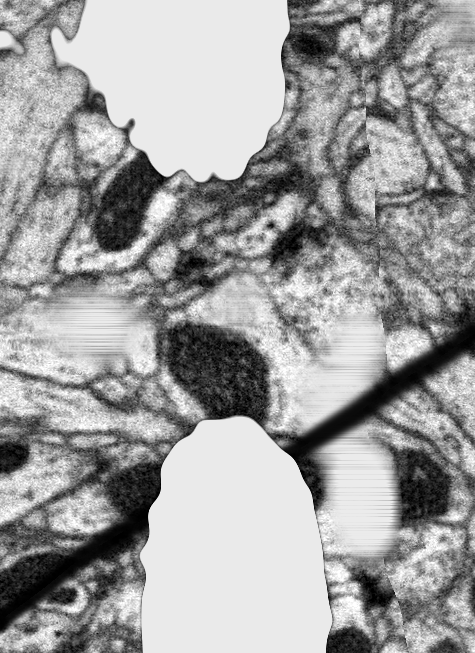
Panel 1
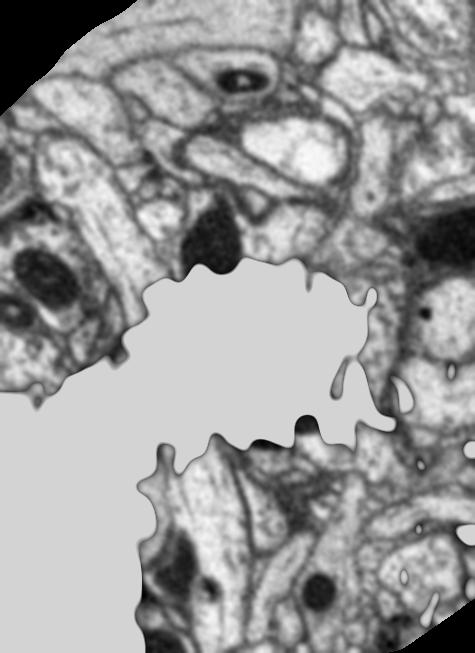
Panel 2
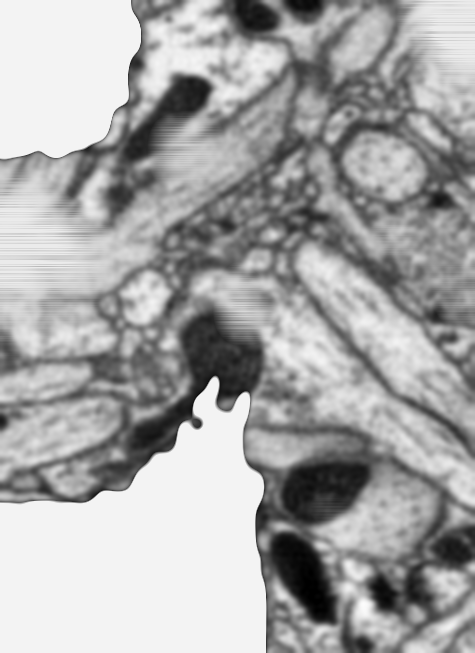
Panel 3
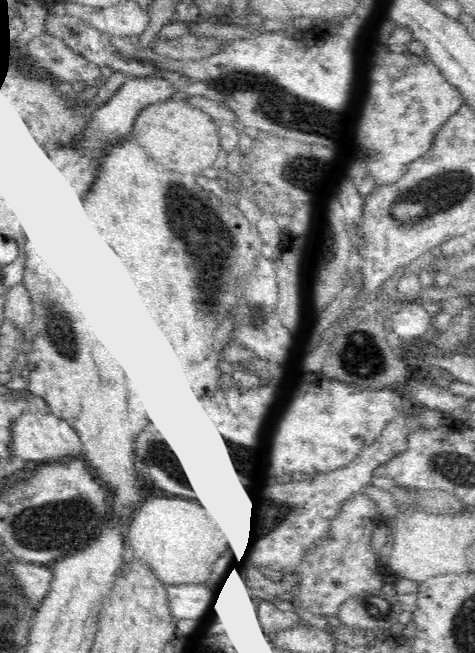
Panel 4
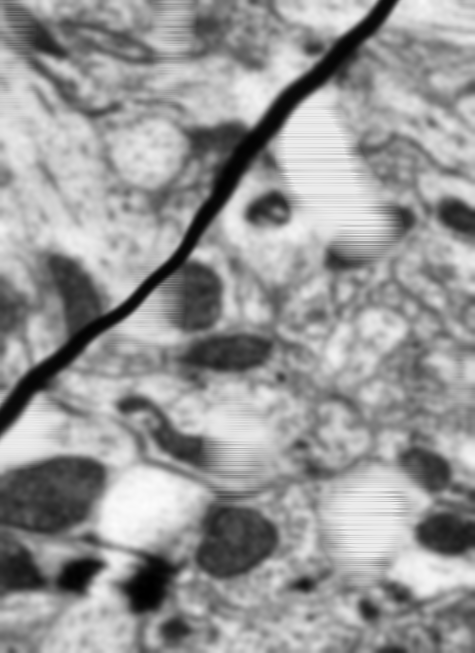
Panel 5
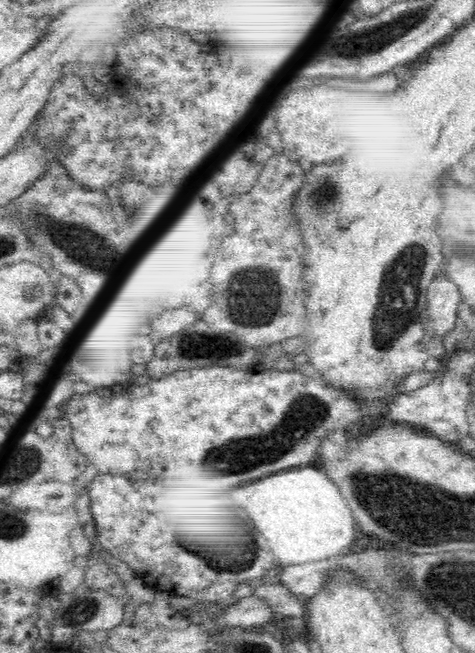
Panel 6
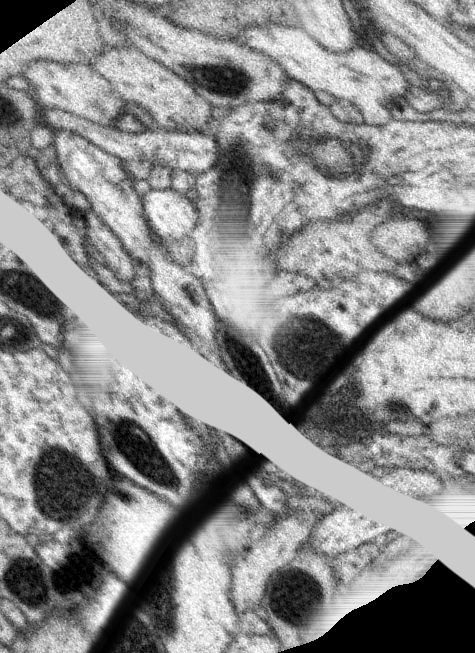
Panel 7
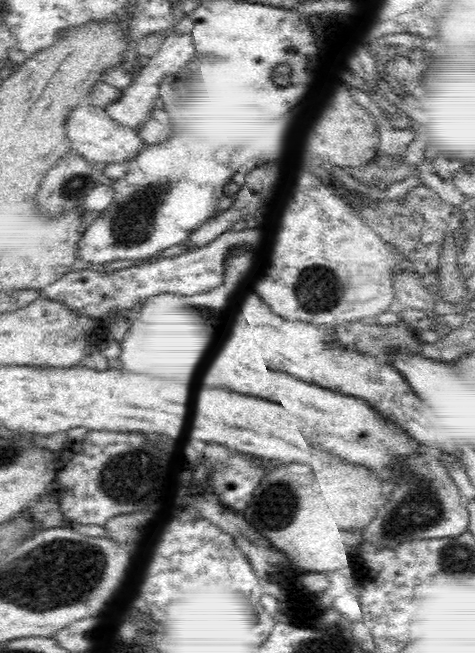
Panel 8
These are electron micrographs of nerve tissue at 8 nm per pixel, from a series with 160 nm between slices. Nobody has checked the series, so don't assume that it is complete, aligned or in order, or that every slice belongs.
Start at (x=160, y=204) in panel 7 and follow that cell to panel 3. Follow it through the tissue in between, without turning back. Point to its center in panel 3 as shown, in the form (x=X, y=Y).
(x=144, y=299)

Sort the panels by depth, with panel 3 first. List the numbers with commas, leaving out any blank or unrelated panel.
3, 1, 8, 2, 7, 5, 6, 4

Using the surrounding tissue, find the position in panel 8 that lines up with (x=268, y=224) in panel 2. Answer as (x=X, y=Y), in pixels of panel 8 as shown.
(x=206, y=272)

